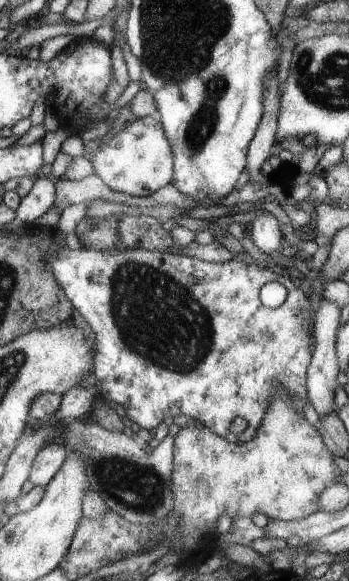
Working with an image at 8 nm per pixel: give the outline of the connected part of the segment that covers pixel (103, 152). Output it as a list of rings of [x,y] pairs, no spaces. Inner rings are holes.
[[[150,115],[134,119],[111,139],[101,142],[96,153],[86,159],[92,163],[95,175],[107,187],[130,197],[151,196],[173,181],[176,169],[176,155],[169,137],[166,136],[164,125],[158,117]]]

